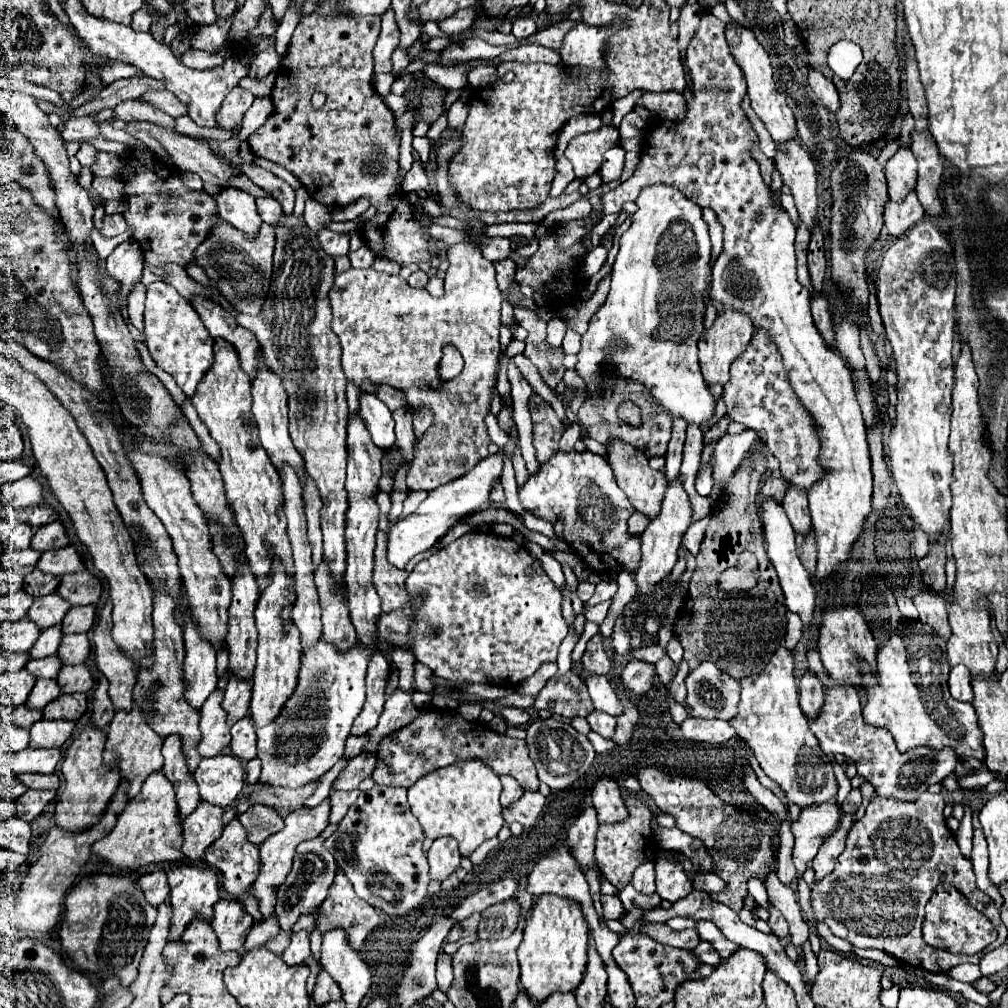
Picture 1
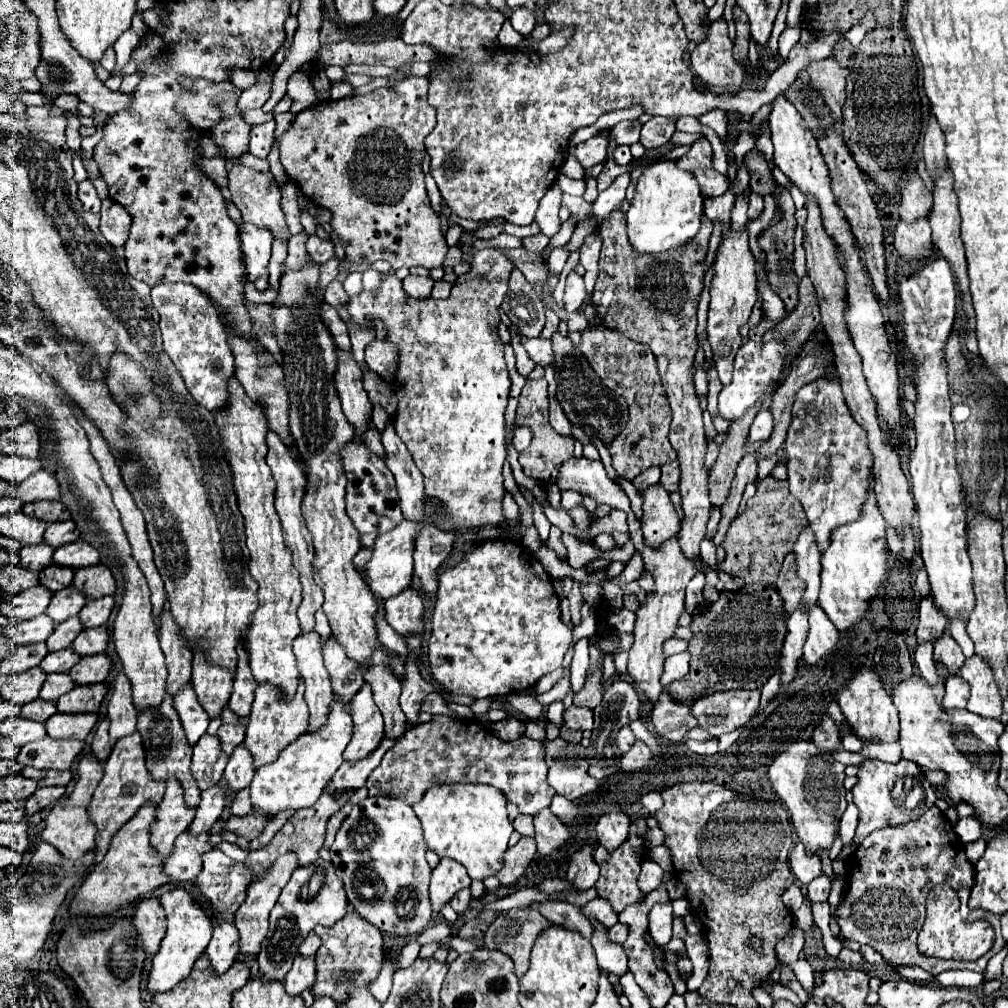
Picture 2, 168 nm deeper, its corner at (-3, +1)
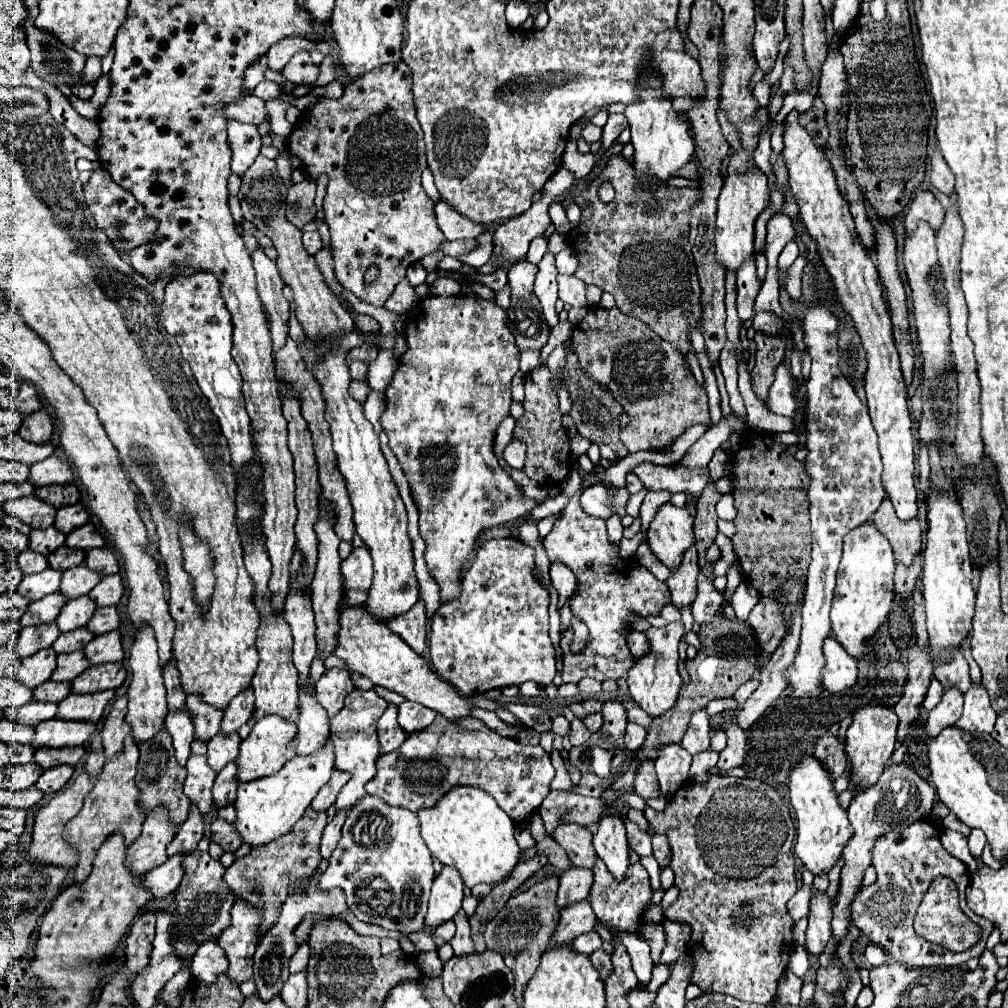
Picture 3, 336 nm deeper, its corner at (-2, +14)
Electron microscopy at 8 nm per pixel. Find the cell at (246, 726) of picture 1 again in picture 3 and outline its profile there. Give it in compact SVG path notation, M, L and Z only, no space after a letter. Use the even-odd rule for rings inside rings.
M231 761L231 763L227 763L227 765L219 771L219 775L217 775L217 779L215 779L215 785L213 785L213 801L215 801L219 807L235 801L235 795L237 795L235 773L237 773L235 761Z

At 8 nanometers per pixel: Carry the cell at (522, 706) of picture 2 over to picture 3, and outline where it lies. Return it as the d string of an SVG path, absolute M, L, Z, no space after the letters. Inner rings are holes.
M563 707L564 716L571 722L571 730L569 734L569 741L572 746L583 746L587 743L591 736L591 732L585 727L584 723L576 718L569 707Z

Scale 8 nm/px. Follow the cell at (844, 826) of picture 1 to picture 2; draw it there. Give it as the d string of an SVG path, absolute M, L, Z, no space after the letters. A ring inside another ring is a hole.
M822 874L820 878L816 878L808 884L808 900L812 904L826 902L828 896L830 896L830 878L826 874Z

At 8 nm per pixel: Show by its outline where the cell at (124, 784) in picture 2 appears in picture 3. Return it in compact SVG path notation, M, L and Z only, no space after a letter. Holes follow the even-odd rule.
M127 735L127 741L123 745L123 749L105 763L101 775L95 781L95 787L91 789L91 793L85 797L83 809L67 823L65 829L65 839L69 843L73 843L79 853L81 859L77 863L73 883L82 883L87 879L87 875L91 873L93 867L93 859L95 853L99 849L99 845L115 831L121 831L125 835L125 843L131 845L139 833L141 833L141 825L145 821L145 809L139 805L139 789L135 785L135 773L137 773L137 759L139 759L139 749L135 745L135 741L131 741L131 735Z

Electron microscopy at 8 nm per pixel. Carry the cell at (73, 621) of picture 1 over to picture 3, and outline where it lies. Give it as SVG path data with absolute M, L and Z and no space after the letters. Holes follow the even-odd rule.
M105 575L89 593L97 607L113 607L123 597L123 581L121 575Z

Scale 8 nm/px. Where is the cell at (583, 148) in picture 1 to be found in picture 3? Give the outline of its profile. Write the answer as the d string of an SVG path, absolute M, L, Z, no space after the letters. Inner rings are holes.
M589 123L589 125L585 125L585 127L583 127L581 137L583 137L589 145L591 145L591 143L597 143L597 141L601 139L601 127L597 127L597 125Z

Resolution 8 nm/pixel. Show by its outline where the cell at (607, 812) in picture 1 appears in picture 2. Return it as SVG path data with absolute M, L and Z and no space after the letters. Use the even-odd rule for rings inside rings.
M620 810L604 814L596 824L598 844L604 846L608 852L614 852L616 848L620 848L626 842L630 824L632 824L630 818Z

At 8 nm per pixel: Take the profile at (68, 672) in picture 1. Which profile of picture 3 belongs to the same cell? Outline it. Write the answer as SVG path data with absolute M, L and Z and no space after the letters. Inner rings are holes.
M111 631L105 635L97 635L85 649L83 649L89 665L103 665L123 659L121 635L119 631Z

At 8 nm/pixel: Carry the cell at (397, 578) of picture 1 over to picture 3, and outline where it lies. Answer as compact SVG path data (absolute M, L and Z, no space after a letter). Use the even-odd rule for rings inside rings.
M419 599L407 613L391 617L387 625L391 625L391 631L397 633L415 653L423 655L427 639L427 611L423 599Z

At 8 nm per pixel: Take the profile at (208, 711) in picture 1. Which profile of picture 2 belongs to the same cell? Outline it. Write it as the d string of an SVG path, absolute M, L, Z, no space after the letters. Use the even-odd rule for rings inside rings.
M216 736L200 738L200 742L194 746L192 756L192 776L200 792L206 792L222 780L226 762L228 756L220 750L220 740Z

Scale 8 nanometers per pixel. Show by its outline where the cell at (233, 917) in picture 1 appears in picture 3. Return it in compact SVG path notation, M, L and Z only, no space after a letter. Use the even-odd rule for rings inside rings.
M211 937L199 945L191 959L191 971L195 979L201 979L203 983L213 983L219 973L227 971L227 957L223 949L219 949L217 937Z

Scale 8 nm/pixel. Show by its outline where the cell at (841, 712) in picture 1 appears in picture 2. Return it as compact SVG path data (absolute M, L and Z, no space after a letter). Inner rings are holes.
M866 760L864 764L860 764L858 784L852 788L852 794L854 794L854 804L860 810L858 828L856 828L856 836L854 836L856 848L876 828L902 826L904 822L918 820L938 800L934 788L922 776L920 768L914 762L908 762L908 760L902 760L898 764L886 764L886 762L880 762L880 760Z

